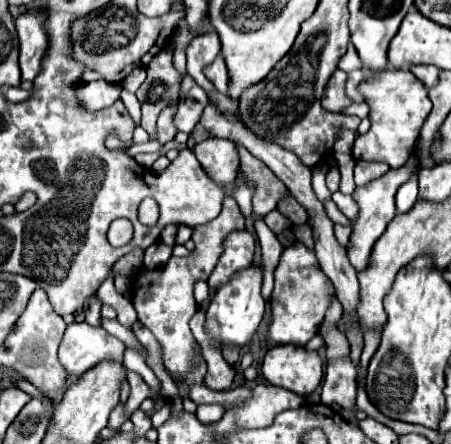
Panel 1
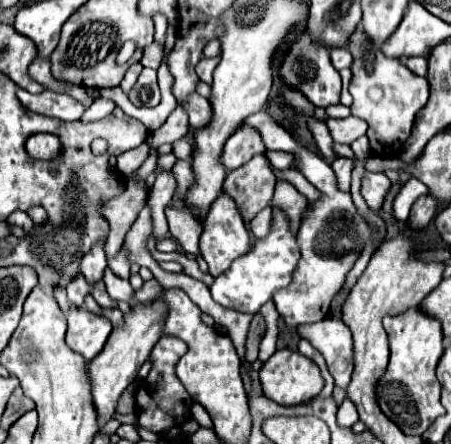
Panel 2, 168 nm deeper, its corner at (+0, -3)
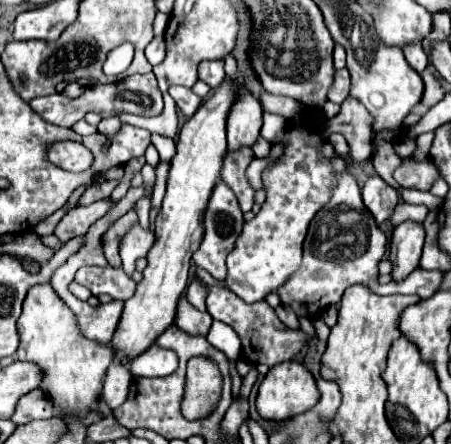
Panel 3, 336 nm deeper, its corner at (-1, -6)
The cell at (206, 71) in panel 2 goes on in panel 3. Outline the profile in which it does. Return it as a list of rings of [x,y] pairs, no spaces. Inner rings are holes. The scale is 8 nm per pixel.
[[[202,61],[198,67],[198,77],[216,89],[224,81],[224,61]]]

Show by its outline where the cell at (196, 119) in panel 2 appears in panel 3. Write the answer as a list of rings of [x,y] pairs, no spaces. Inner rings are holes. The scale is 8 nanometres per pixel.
[[[172,85],[168,89],[168,93],[172,95],[172,99],[176,101],[176,105],[180,107],[180,111],[186,115],[186,117],[192,117],[196,113],[196,107],[202,103],[202,99],[198,95],[192,93],[192,89],[188,87],[178,87],[178,85]]]

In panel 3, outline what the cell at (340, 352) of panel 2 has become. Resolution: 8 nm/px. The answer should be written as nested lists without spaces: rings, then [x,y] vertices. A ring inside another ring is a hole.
[[[278,305],[278,307],[276,307],[276,315],[278,315],[280,321],[282,321],[284,325],[288,325],[290,329],[296,329],[296,327],[298,327],[298,319],[294,317],[294,311],[292,311],[290,307]]]

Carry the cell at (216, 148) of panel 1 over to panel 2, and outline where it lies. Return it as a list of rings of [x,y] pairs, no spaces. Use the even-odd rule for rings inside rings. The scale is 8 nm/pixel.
[[[241,124],[241,128],[227,138],[219,162],[225,166],[227,172],[231,172],[247,164],[247,160],[251,160],[253,154],[259,154],[259,152],[265,152],[265,144],[259,132],[253,128],[247,128],[247,124]]]

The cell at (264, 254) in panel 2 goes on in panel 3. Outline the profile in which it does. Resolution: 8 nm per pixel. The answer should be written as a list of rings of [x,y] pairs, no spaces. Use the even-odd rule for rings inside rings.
[[[304,109],[298,117],[288,119],[286,129],[276,137],[276,143],[284,143],[284,153],[262,171],[266,201],[260,213],[244,225],[236,239],[236,247],[228,255],[226,285],[246,303],[262,301],[270,291],[284,285],[300,267],[308,225],[320,207],[330,201],[332,187],[338,183],[330,165],[338,153],[322,137],[324,123],[326,117],[322,117],[320,109]]]

